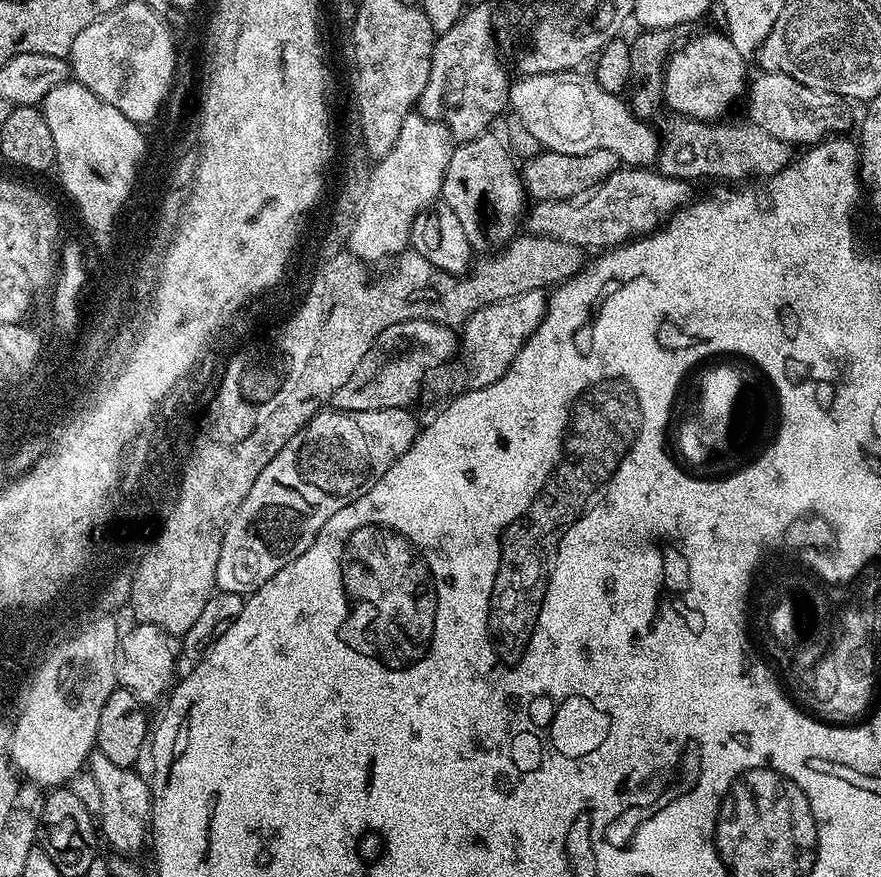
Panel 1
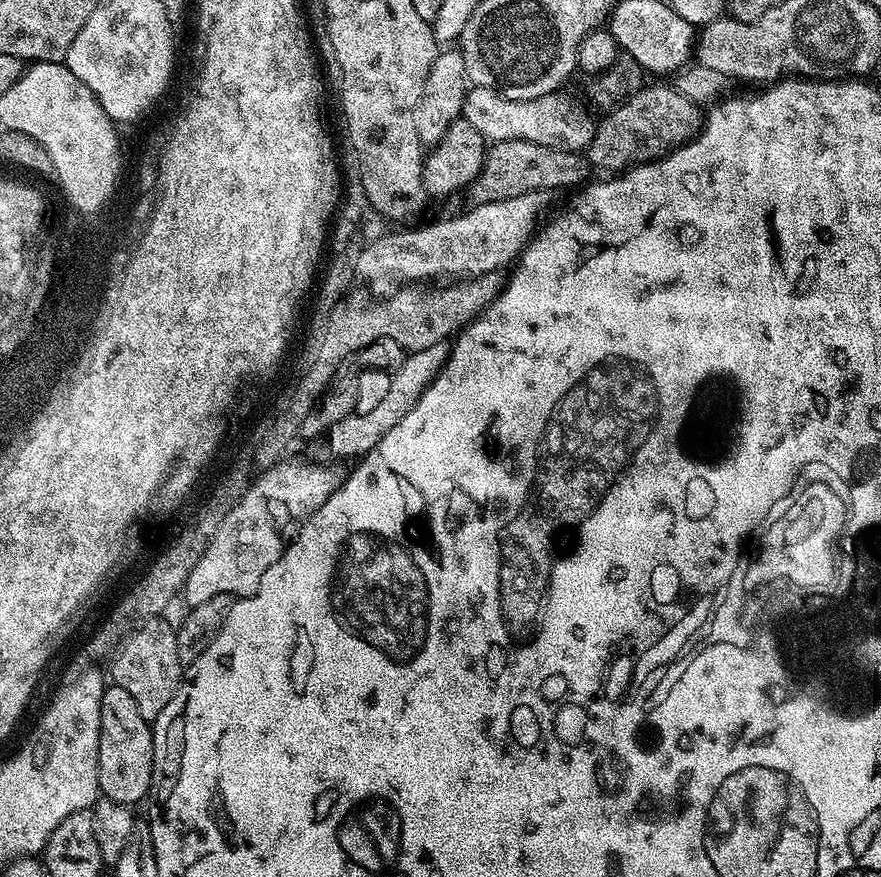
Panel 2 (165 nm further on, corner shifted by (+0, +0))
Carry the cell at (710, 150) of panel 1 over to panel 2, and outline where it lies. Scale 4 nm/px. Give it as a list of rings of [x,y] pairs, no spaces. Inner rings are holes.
[[[656,82],[653,88],[640,88],[629,100],[621,99],[611,110],[603,114],[604,121],[596,124],[596,132],[586,149],[586,159],[593,169],[612,168],[608,170],[624,170],[629,166],[649,164],[651,160],[658,160],[667,156],[674,148],[680,147],[692,139],[700,131],[702,123],[702,108],[699,103],[682,95],[677,88]]]

